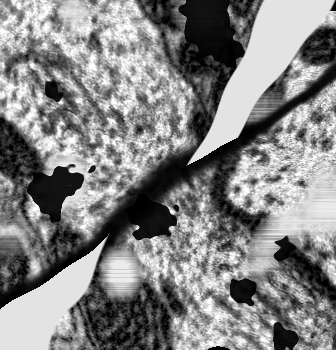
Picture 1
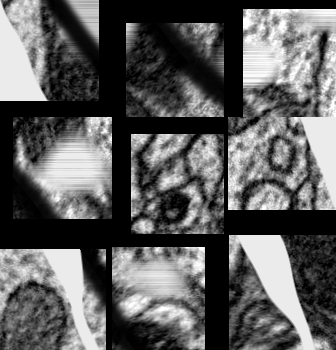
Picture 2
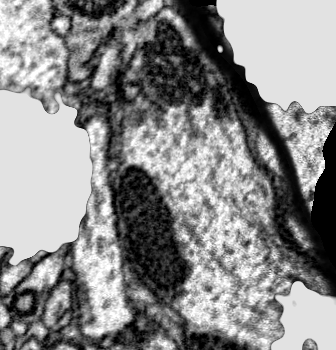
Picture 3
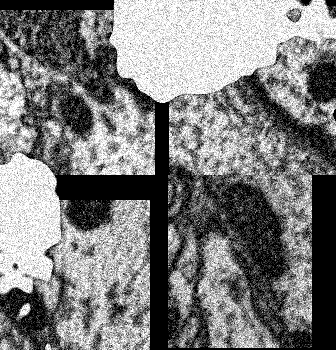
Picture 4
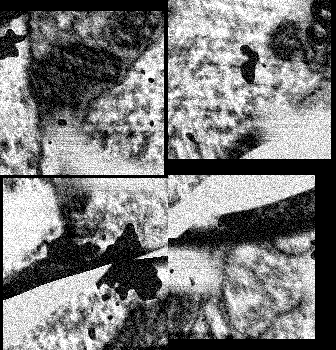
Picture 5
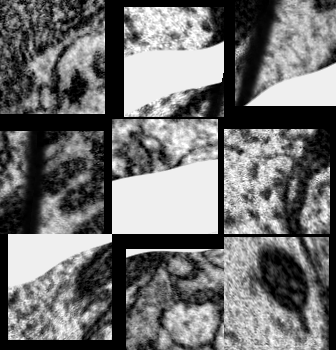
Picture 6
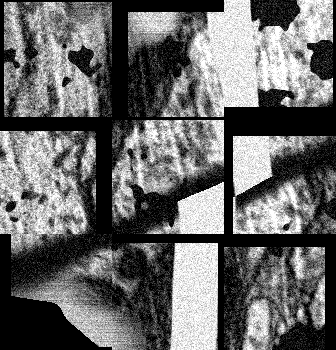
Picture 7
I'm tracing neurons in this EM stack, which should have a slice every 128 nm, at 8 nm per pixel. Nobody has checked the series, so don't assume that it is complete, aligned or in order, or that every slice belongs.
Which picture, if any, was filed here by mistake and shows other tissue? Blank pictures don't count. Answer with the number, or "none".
none

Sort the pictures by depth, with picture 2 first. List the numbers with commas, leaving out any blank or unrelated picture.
2, 3, 4, 6, 7, 5, 1

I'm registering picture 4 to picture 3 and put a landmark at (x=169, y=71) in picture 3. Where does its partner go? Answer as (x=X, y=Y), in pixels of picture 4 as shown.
(x=121, y=108)

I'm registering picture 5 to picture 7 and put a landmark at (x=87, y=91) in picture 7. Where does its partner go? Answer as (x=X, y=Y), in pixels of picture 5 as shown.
(x=13, y=102)

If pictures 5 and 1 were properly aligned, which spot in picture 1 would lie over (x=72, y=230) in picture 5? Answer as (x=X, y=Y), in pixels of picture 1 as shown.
(x=220, y=184)

